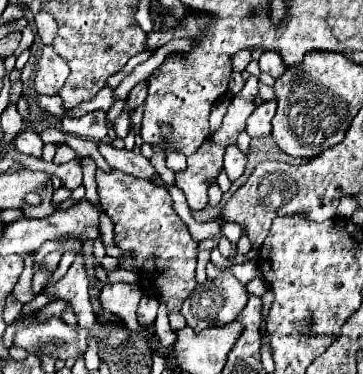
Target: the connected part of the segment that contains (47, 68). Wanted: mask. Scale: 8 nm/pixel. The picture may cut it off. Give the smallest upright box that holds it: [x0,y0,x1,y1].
[34,45,68,95]

